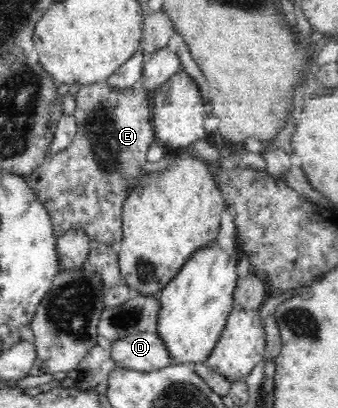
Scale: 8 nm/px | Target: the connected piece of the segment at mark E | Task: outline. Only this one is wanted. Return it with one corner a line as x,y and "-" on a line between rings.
106,80
84,85
76,93
74,118
78,127
72,143
62,151
50,153
40,168
25,177
28,187
47,209
56,237
72,228
84,228
90,238
91,248
104,242
112,244
114,250
119,251
123,237
124,200
130,189
138,183
138,179
148,174
144,170
148,162
148,149
158,140
153,129
152,95
153,91
146,87
113,89

